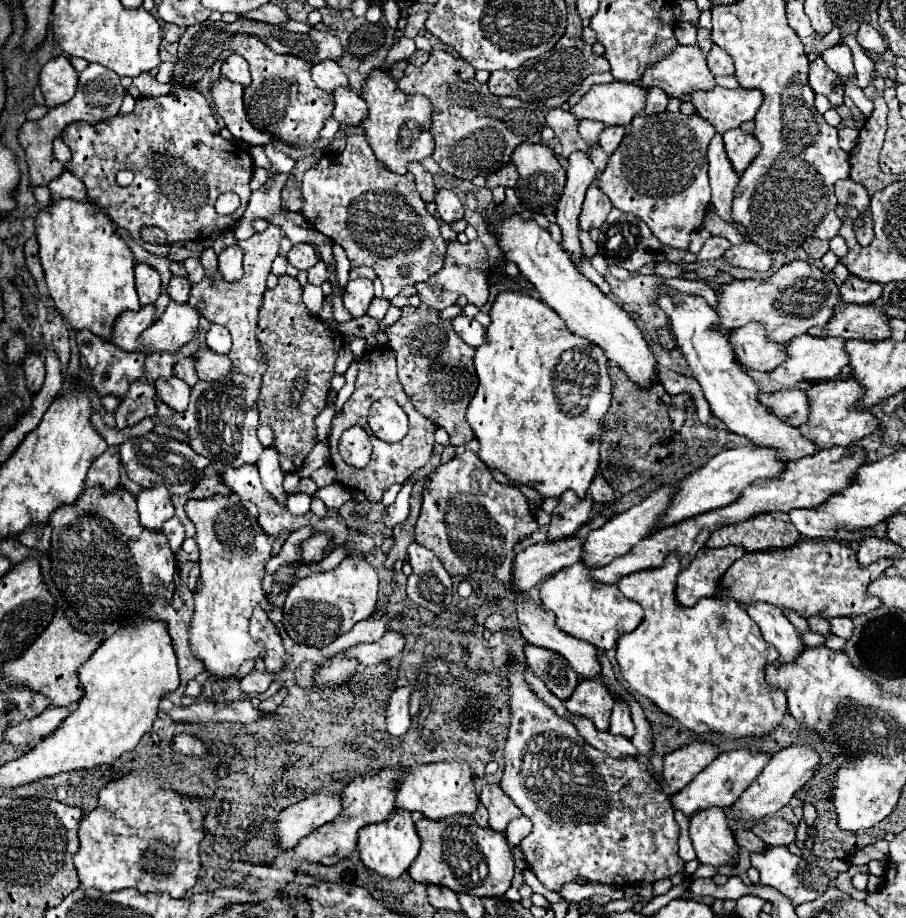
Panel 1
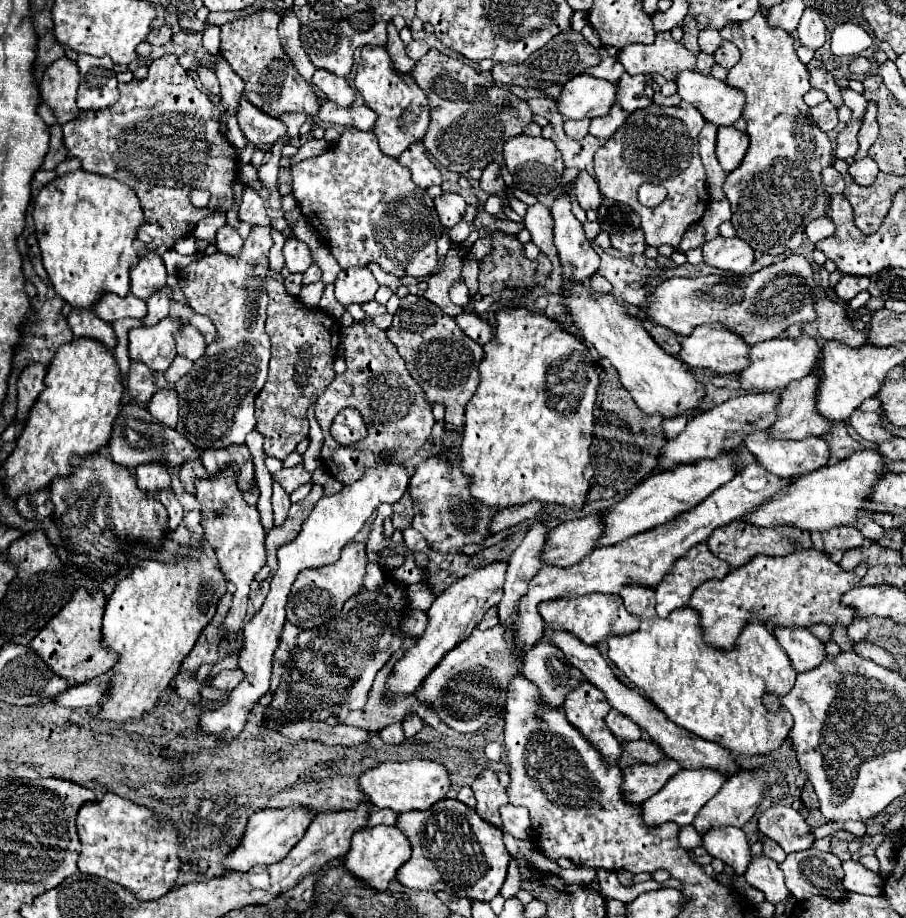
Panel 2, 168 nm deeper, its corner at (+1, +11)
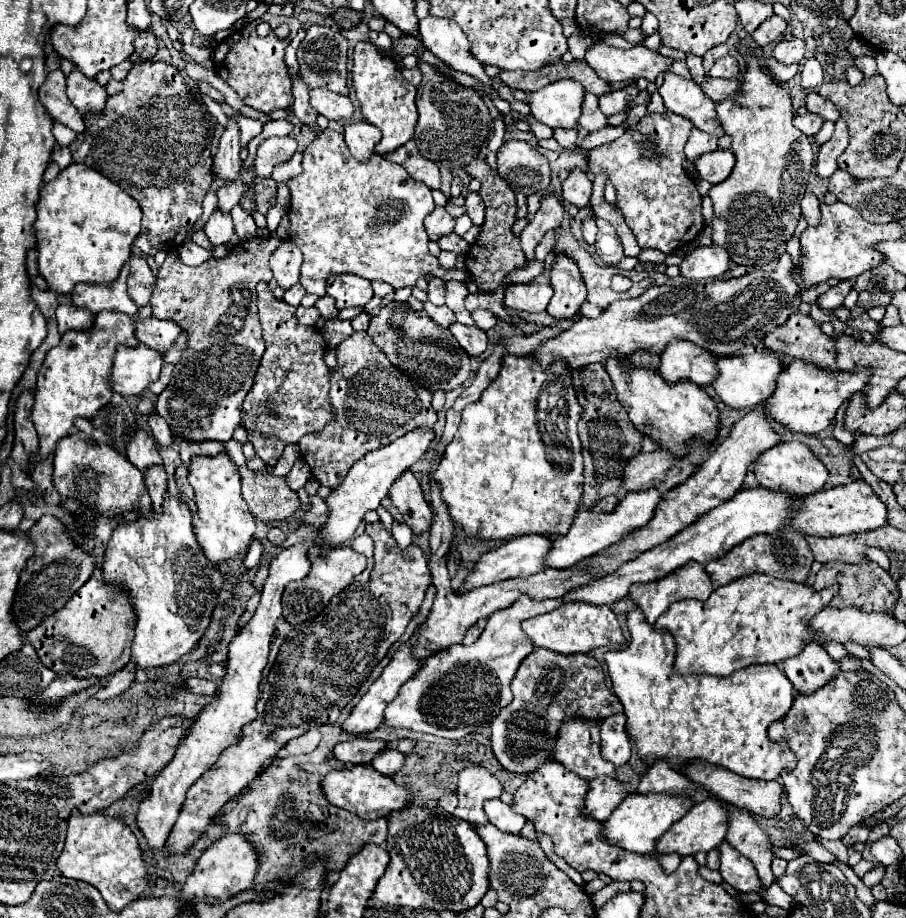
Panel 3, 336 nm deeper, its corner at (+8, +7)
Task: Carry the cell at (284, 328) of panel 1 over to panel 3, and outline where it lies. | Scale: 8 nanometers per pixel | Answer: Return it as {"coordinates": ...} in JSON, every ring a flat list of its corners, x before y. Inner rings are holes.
{"coordinates":[[266,283,258,285,258,315,260,325,264,329,264,343,266,351,262,355,260,367,254,377,254,385,248,391,244,403,242,403,242,425,248,433,248,441,254,445,256,455,270,467,276,465,278,457,282,455,284,447,290,443,298,443,302,435,322,431,326,423,332,419,330,405,328,405,328,391,330,391,330,369,322,361,324,355,324,337,316,327,300,325,296,321,296,309,284,301,278,301,272,297,272,291]]}

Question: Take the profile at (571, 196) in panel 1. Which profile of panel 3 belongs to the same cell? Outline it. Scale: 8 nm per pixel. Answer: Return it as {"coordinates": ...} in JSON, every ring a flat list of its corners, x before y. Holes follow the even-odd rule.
{"coordinates":[[558,255,556,263,550,271,554,297,548,303,548,313,560,319,574,319,580,313,580,307,586,299,586,285,580,277,580,271,572,259,566,255]]}

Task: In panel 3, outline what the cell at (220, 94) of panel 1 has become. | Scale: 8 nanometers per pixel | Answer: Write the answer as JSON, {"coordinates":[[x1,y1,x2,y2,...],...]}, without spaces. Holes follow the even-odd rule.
{"coordinates":[[270,137,266,139,256,153,256,177,266,179,272,177,276,165,290,161,296,153,296,141,292,137]]}

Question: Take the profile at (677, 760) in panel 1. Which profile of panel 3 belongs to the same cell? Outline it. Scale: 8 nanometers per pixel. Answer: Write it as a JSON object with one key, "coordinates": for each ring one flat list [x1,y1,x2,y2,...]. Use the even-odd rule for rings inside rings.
{"coordinates":[[612,777,592,779,584,797,584,817,592,817,594,821,606,821,626,795,626,787]]}

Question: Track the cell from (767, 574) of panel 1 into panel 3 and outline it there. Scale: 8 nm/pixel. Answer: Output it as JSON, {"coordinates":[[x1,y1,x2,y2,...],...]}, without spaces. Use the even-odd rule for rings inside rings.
{"coordinates":[[754,573,718,587,706,603,684,599,670,605,670,609,660,615,660,621,654,623,654,629,672,633,676,641,674,671,680,675,730,675,748,665,778,665,804,649,810,639,808,621,830,603,836,591,836,585,814,591,802,583]]}

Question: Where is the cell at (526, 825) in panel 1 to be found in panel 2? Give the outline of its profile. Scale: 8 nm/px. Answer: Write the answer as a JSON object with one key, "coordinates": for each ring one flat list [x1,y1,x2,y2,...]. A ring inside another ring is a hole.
{"coordinates":[[503,805,499,809,499,813,501,813,503,829,507,833,511,833,517,839,529,839,531,837,531,823,529,823,527,809,515,807,515,805]]}

